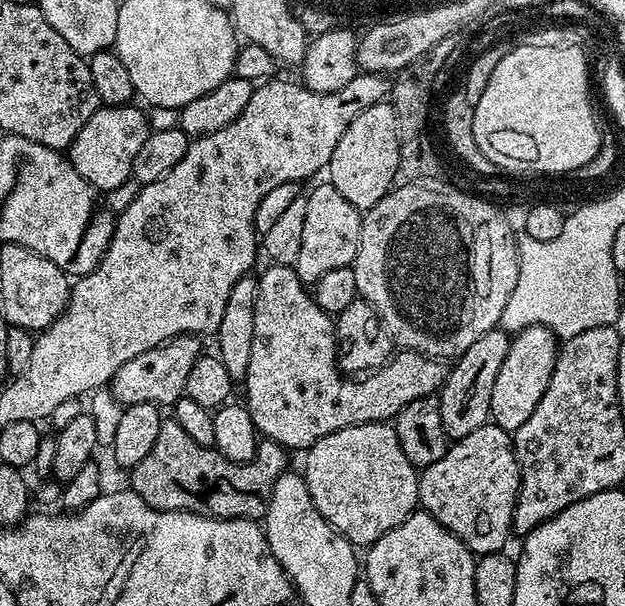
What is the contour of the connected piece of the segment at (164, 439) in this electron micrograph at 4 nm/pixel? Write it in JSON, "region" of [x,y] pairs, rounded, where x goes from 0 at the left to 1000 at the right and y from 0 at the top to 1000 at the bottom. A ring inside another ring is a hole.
{"region":[[[266,690],[261,691],[259,701],[256,703],[256,716],[250,723],[250,731],[243,736],[243,743],[237,743],[235,752],[232,756],[224,756],[221,767],[206,781],[206,804],[219,818],[230,822],[230,828],[237,828],[237,835],[254,838],[256,842],[269,842],[270,845],[312,845],[322,851],[344,851],[347,858],[403,858],[413,861],[426,850],[426,837],[432,827],[435,802],[442,795],[442,789],[450,779],[459,777],[461,766],[458,766],[458,752],[461,752],[459,741],[453,739],[451,734],[443,733],[440,726],[421,724],[413,734],[406,757],[398,759],[394,766],[379,766],[370,759],[362,759],[342,739],[328,739],[314,729],[307,729],[307,723],[301,723],[301,716],[294,716],[294,708],[291,708],[278,691]]]}

